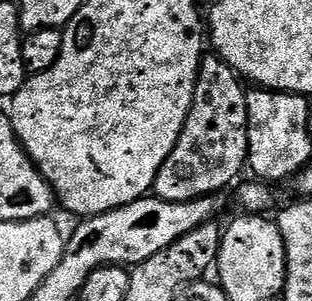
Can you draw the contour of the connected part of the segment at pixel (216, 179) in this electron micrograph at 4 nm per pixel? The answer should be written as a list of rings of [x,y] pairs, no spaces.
[[[215,54],[205,55],[200,62],[198,78],[194,86],[194,102],[190,106],[186,126],[182,126],[182,134],[174,150],[170,150],[170,158],[166,158],[162,170],[158,170],[154,185],[155,195],[161,200],[186,202],[196,200],[200,196],[223,193],[223,188],[240,171],[245,171],[247,163],[247,91],[245,85],[241,77],[236,75],[236,71],[224,59]]]

